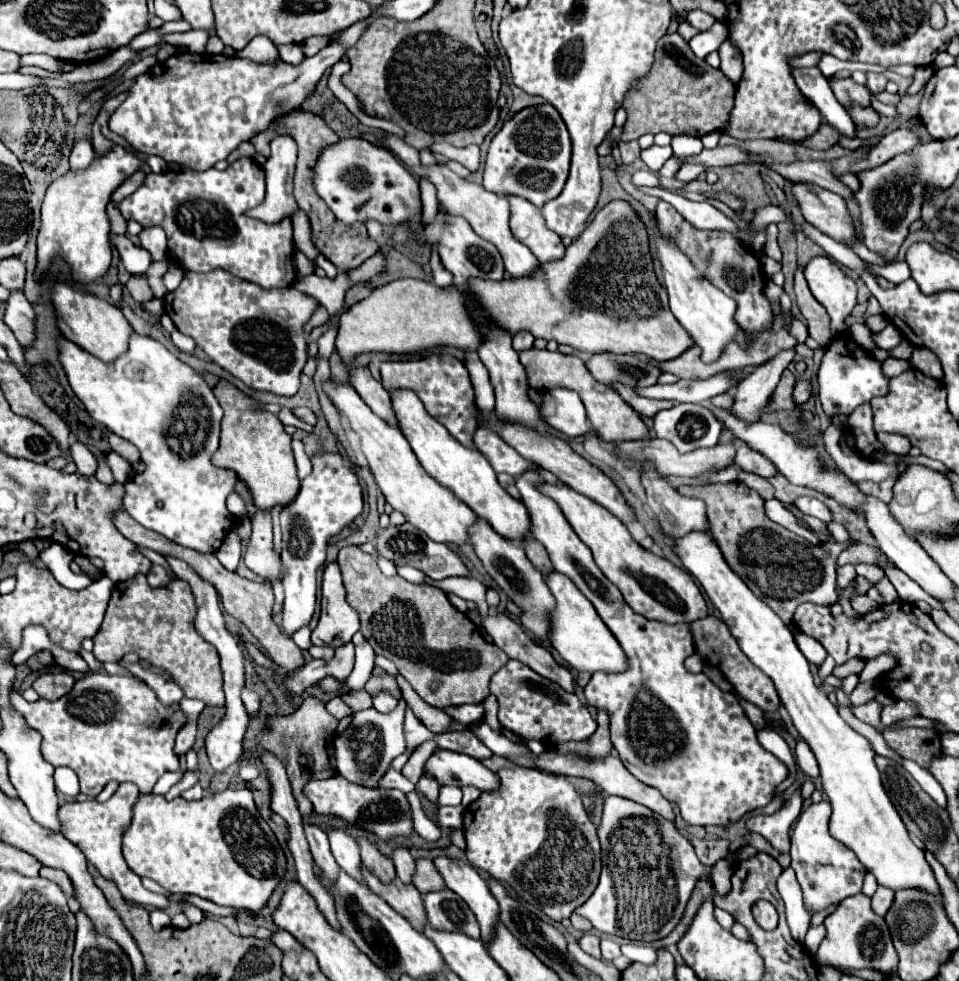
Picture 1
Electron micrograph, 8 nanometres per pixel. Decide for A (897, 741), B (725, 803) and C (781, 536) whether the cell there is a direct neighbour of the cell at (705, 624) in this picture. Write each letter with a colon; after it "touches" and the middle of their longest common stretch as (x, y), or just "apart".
A: apart
B: touches (691, 637)
C: apart

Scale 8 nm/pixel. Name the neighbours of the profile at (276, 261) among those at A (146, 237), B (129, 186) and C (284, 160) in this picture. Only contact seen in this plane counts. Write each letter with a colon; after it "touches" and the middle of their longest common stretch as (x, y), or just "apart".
A: touches (166, 237)
B: touches (134, 191)
C: touches (262, 201)

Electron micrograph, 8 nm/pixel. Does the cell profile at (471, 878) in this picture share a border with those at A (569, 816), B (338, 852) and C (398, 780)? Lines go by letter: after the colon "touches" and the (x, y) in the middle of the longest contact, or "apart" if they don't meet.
A: touches (474, 866)
B: apart
C: apart

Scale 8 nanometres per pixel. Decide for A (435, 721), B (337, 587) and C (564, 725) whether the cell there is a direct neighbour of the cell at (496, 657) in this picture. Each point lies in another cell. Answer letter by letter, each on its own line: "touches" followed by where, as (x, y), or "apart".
A: touches (418, 694)
B: touches (345, 595)
C: touches (493, 674)

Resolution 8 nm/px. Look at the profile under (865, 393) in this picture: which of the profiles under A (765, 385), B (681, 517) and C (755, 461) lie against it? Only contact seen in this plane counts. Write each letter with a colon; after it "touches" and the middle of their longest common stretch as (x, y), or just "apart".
A: apart
B: apart
C: apart

